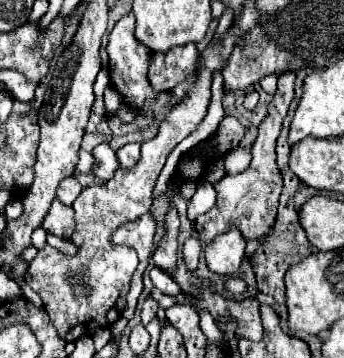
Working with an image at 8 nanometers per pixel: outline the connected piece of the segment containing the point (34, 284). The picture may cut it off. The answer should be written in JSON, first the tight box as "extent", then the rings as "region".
{"extent":[24,24,242,342],"region":[[[232,24],[228,34],[224,36],[222,46],[218,48],[206,46],[206,50],[202,52],[204,64],[198,72],[198,82],[182,98],[182,102],[178,102],[168,112],[168,116],[160,124],[158,136],[142,144],[142,158],[134,168],[130,170],[118,168],[112,180],[84,188],[82,194],[76,198],[76,202],[72,204],[76,210],[76,230],[72,234],[72,242],[80,246],[78,256],[68,258],[60,254],[56,248],[44,246],[38,252],[38,256],[30,262],[24,280],[44,300],[44,308],[50,316],[50,322],[66,342],[86,334],[92,336],[100,326],[110,326],[122,316],[126,304],[126,292],[130,288],[132,274],[138,268],[138,256],[128,246],[110,244],[110,236],[114,228],[132,222],[150,210],[154,200],[154,184],[160,176],[160,170],[168,154],[174,150],[174,146],[180,140],[184,140],[190,132],[194,132],[198,122],[206,116],[210,104],[212,72],[226,64],[232,46],[238,42],[240,36],[242,32]]]}

